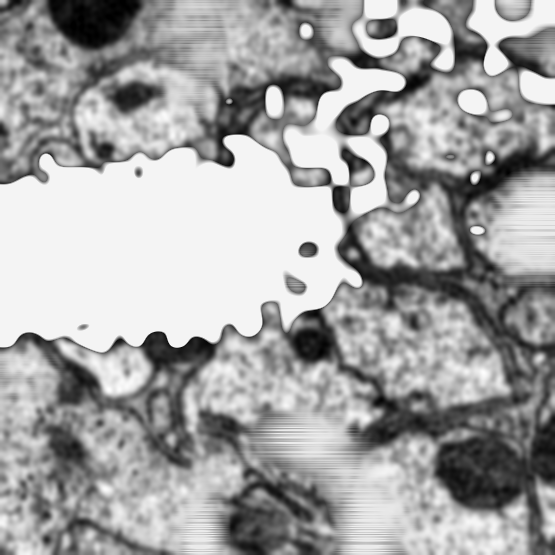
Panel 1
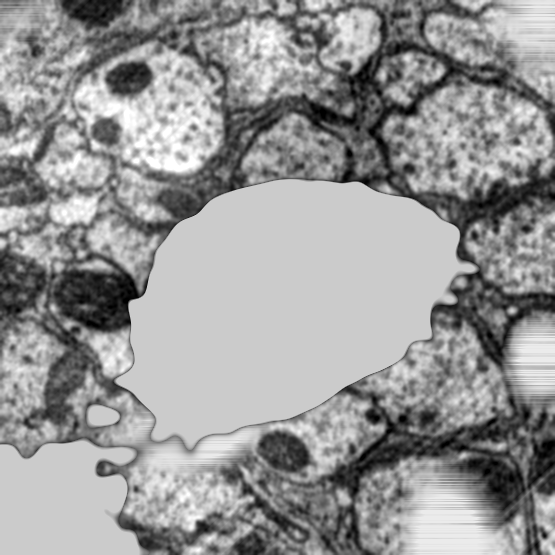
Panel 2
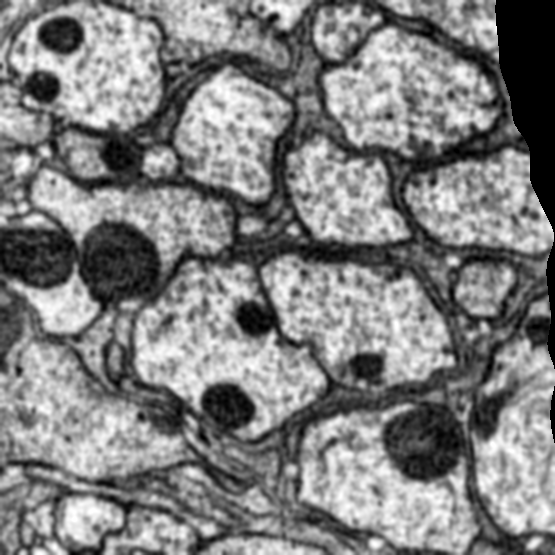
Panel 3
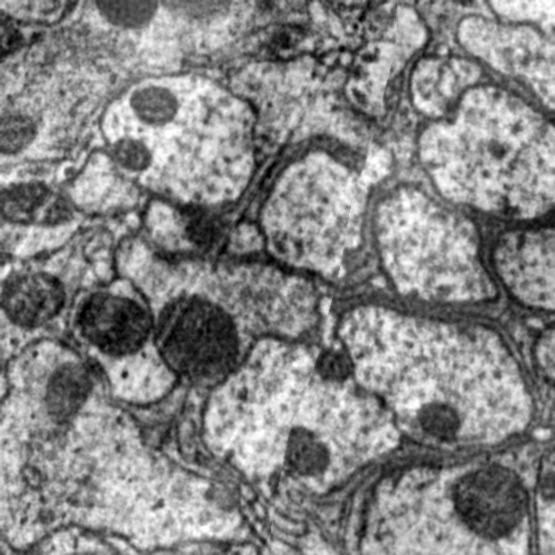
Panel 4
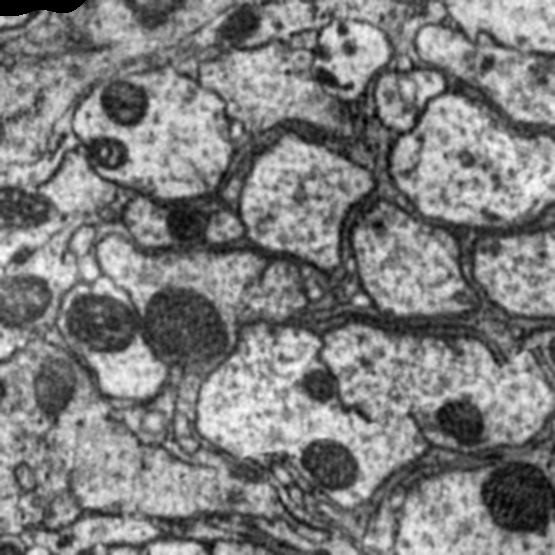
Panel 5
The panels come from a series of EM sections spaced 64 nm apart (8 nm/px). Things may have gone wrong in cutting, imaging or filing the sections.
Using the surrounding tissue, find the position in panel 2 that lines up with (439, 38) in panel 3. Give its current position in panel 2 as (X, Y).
(504, 89)

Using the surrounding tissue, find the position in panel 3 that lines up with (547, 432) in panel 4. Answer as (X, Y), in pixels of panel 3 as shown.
(476, 370)

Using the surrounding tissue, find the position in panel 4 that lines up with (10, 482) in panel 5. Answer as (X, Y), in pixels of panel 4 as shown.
(14, 479)

